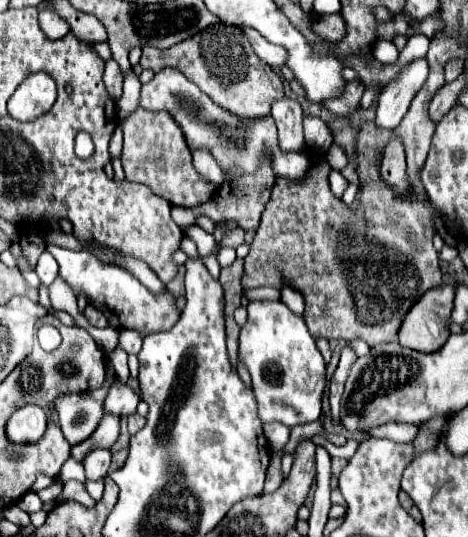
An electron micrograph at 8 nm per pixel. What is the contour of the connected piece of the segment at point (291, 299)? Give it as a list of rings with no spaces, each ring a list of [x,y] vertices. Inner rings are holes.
[[[290,287],[281,289],[281,301],[288,305],[288,308],[298,315],[304,312],[304,298],[302,294],[295,289]]]

